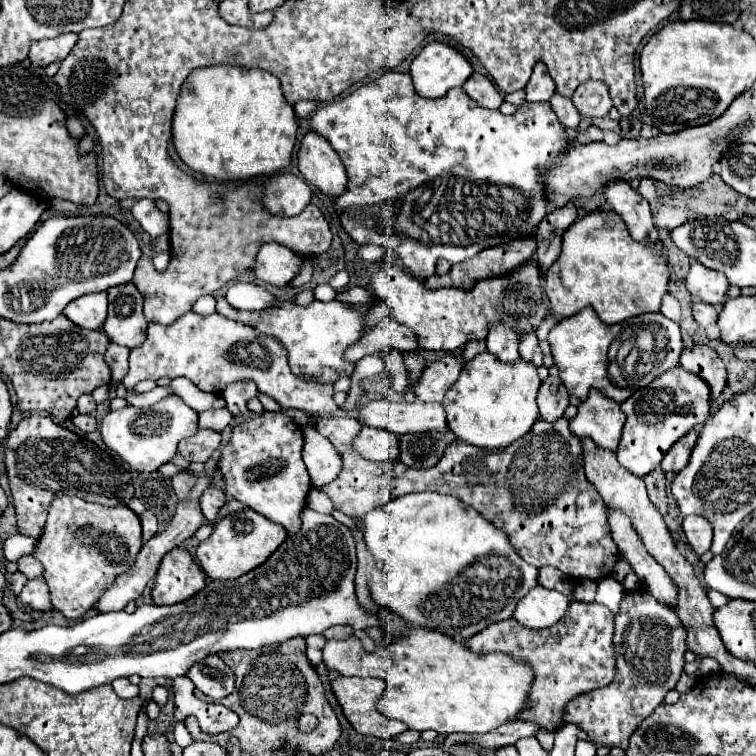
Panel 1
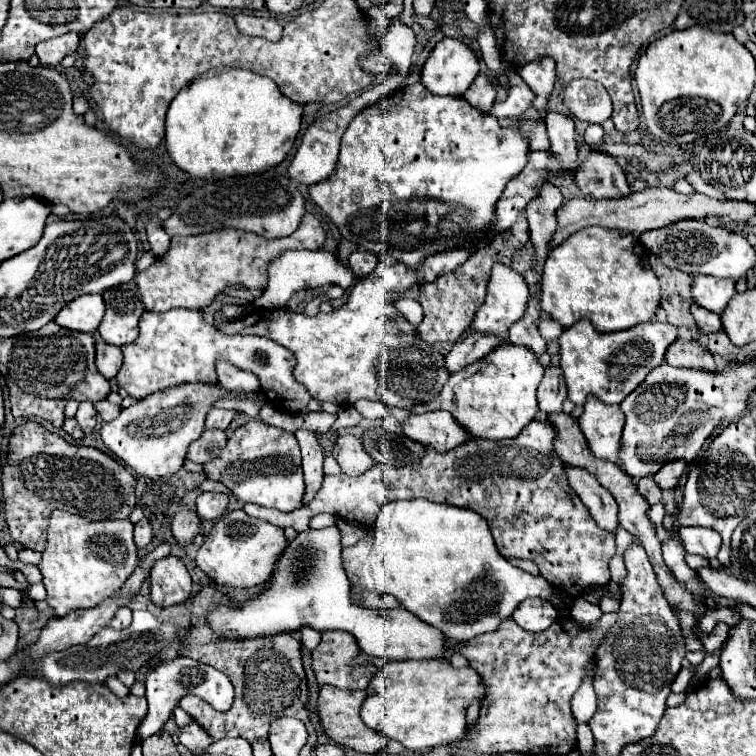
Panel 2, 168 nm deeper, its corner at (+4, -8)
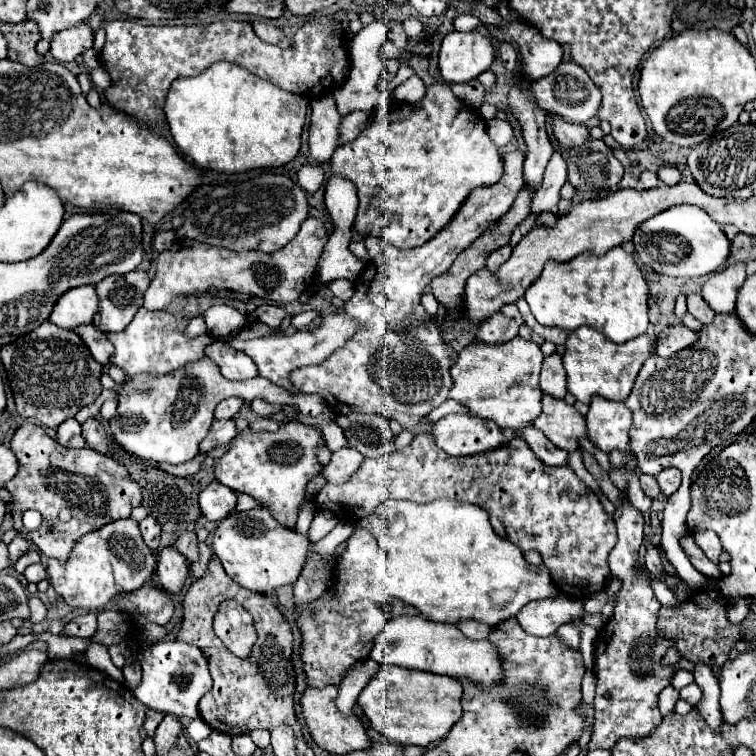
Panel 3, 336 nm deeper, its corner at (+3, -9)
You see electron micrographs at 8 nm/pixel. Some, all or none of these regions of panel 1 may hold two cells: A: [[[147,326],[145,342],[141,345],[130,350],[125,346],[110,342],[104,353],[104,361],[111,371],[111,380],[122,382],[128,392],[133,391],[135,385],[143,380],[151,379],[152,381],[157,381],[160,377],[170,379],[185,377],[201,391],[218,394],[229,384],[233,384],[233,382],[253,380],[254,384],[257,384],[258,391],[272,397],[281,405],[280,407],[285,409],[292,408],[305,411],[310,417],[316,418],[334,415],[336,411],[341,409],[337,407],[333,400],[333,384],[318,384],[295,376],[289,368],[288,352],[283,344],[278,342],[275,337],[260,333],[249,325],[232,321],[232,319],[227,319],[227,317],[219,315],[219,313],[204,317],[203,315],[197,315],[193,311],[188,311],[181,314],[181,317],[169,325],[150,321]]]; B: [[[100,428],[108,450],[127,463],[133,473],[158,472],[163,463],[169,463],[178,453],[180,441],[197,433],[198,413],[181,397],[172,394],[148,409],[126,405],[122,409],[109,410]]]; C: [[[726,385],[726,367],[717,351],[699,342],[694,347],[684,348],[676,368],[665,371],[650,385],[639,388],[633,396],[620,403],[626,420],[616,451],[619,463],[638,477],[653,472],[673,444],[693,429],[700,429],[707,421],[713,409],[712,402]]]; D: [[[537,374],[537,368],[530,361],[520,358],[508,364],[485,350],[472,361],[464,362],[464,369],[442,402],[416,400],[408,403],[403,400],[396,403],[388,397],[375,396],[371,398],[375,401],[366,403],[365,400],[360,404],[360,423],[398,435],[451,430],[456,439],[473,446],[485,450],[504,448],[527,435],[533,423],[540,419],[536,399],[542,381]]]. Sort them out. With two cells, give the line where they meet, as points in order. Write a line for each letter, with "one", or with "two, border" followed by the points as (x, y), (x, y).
A: two, border (130, 350), (127, 359), (127, 371), (121, 379), (122, 381)
B: one
C: two, border (679, 363), (683, 368), (695, 372), (705, 381), (709, 386), (709, 395), (713, 400)
D: two, border (442, 402), (445, 419), (450, 429)

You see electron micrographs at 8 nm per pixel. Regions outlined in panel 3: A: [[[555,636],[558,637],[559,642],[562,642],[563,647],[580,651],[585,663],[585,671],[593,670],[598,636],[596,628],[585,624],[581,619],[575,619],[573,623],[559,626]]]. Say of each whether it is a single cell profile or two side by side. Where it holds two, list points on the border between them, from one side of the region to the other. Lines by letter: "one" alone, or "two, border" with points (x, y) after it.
A: two, border (573, 622), (580, 631), (579, 650)

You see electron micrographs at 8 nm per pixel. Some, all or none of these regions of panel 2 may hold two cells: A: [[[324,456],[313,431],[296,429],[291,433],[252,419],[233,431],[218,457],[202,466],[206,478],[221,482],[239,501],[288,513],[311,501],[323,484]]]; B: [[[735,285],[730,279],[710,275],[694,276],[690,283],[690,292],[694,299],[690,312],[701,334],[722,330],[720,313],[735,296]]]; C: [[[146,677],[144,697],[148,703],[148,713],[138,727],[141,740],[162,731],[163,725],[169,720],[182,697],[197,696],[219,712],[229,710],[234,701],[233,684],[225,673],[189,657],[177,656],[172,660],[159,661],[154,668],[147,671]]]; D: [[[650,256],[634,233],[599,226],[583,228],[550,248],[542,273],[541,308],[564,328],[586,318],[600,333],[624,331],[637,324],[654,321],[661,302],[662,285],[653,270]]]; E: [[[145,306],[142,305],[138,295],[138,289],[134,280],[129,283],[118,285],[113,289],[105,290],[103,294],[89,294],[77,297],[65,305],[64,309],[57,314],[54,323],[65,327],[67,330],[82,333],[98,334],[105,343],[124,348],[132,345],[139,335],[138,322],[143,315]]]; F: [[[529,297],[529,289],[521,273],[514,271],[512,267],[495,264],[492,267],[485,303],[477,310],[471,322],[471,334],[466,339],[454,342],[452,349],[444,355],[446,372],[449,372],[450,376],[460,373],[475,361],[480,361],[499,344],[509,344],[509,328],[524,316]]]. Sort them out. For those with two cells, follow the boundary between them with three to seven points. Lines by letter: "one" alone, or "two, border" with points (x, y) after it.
A: two, border (294, 433), (299, 447), (305, 486), (303, 502)
B: two, border (694, 302), (707, 309), (719, 314)
C: one
D: one
E: two, border (102, 294), (105, 310), (97, 332)
F: two, border (471, 332), (476, 331), (484, 335), (494, 335), (500, 343)

